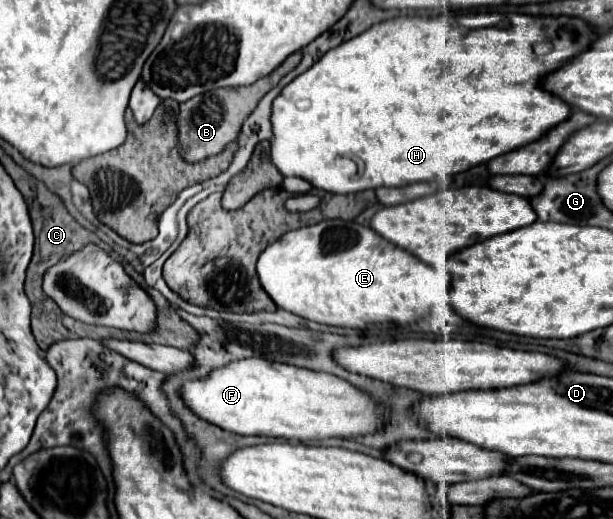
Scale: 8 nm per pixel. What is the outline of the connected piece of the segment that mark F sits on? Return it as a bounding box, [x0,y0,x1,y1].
[179,357,383,441]

